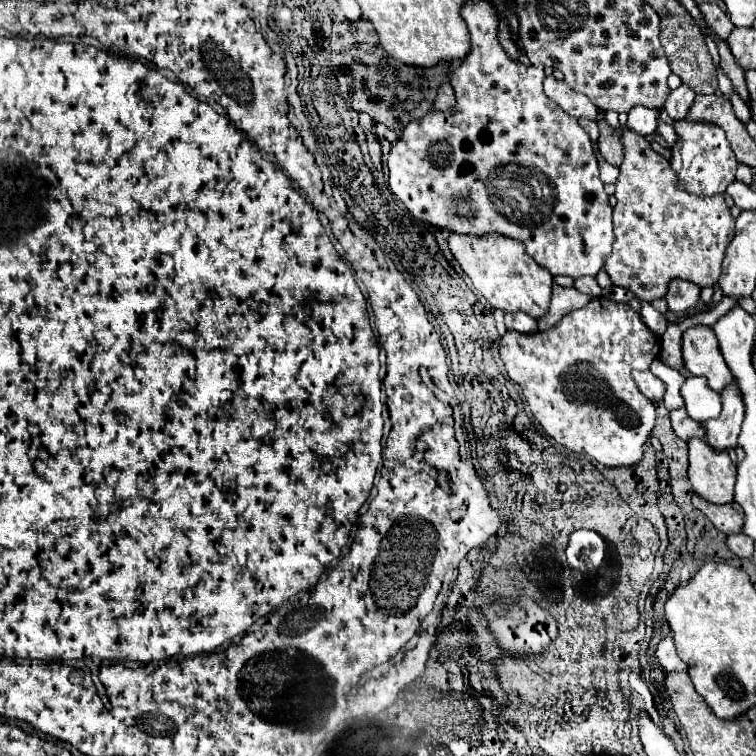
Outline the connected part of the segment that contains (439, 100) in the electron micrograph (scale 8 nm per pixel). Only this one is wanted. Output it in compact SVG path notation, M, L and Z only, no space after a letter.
M449 83L439 87L439 93L437 93L433 105L435 105L435 109L441 109L441 111L447 111L447 109L455 107L455 91Z

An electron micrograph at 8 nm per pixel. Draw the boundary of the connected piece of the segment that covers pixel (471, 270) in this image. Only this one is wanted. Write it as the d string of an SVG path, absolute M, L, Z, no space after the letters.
M449 233L449 249L459 261L465 275L471 279L473 287L495 307L503 311L523 311L531 317L547 313L551 299L551 273L535 263L527 253L525 245L519 239L505 237L501 233L487 235L459 235Z

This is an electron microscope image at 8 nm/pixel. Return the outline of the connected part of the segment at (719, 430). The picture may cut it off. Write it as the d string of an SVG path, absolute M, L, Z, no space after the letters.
M729 383L723 391L723 411L719 417L711 419L705 423L707 431L707 443L715 447L717 451L729 449L737 445L743 415L745 415L745 405L743 405L743 395L737 387L737 383Z

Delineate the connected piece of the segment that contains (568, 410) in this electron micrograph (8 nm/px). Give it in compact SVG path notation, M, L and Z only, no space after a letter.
M595 297L583 309L567 313L547 331L507 331L501 337L499 353L507 375L521 387L533 417L559 445L575 453L585 453L607 467L627 467L639 463L643 457L643 445L655 425L655 407L643 393L639 393L631 371L649 369L653 359L659 355L659 337L627 303L611 299L605 299L603 303Z

